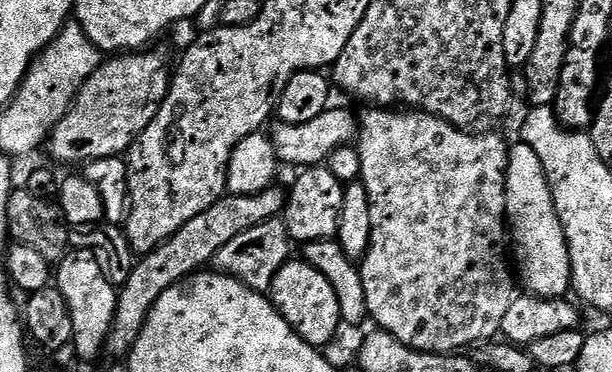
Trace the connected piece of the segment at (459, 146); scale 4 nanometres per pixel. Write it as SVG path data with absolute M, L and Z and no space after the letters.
M371 106L364 116L360 115L357 120L357 147L359 149L359 157L361 158L361 166L363 174L361 183L365 190L368 191L369 211L372 219L372 236L368 244L366 255L361 260L359 273L361 274L361 282L365 286L365 302L367 303L367 315L372 321L376 320L378 327L384 332L393 334L393 338L397 338L401 342L405 342L410 348L421 349L423 352L441 352L444 354L454 353L456 350L467 350L472 346L482 345L484 342L490 341L492 338L500 335L503 327L503 319L505 313L509 311L509 306L515 301L517 295L517 280L513 275L513 264L509 259L509 229L507 227L507 154L509 151L508 141L503 141L495 132L479 132L474 136L474 131L468 130L466 127L451 124L448 120L443 120L440 116L435 116L432 112L424 110L396 110L391 106Z

